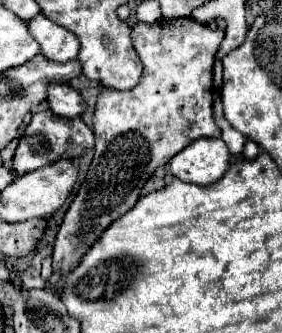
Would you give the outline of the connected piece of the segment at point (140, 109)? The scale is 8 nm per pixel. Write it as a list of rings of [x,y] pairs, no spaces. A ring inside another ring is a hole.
[[[191,17],[161,19],[159,23],[151,25],[137,23],[133,27],[131,39],[143,61],[143,75],[139,85],[131,91],[115,91],[101,87],[93,115],[95,157],[55,239],[53,275],[49,279],[53,291],[61,291],[61,277],[65,277],[65,273],[73,271],[81,263],[87,249],[91,249],[91,245],[103,235],[103,231],[115,219],[119,219],[135,207],[135,203],[141,197],[141,193],[137,191],[159,167],[167,165],[181,149],[185,149],[195,139],[221,137],[221,131],[213,121],[213,63],[223,37],[225,33],[221,29],[209,29],[207,25],[193,21]]]

